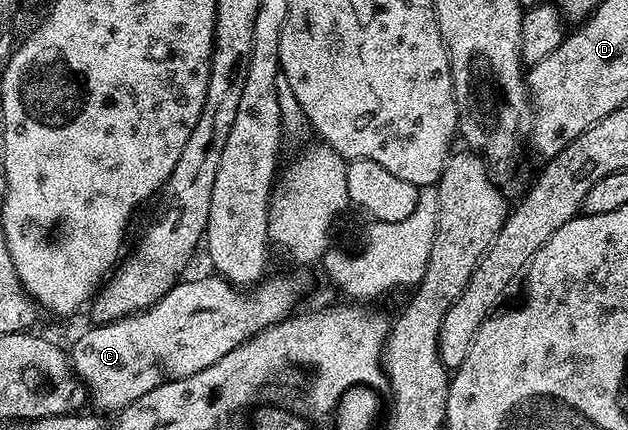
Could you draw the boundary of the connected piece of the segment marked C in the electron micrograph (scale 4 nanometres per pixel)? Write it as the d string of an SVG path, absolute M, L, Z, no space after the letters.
M220 275L212 276L201 277L198 281L182 280L149 309L143 310L142 313L132 313L130 317L120 317L118 321L94 324L94 329L87 330L74 343L73 353L71 349L73 371L85 384L88 400L92 404L94 401L101 409L120 411L160 384L195 375L197 371L218 362L223 355L227 355L233 348L239 347L257 334L253 329L211 329L211 313L245 313L231 301L231 297L245 299L245 291L230 284Z

